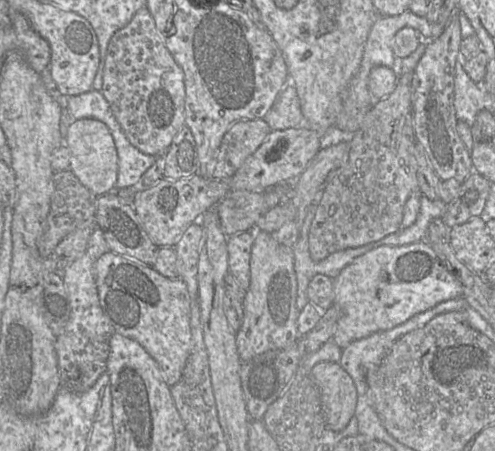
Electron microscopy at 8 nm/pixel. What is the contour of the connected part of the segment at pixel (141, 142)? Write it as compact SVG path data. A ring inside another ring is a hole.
M146 7L114 33L107 47L100 92L129 142L140 152L158 157L184 126L184 76Z

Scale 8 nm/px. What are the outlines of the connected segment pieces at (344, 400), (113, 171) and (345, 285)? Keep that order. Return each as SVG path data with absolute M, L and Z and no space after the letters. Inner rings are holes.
M320 362L310 372L321 395L327 427L343 430L355 415L357 390L351 376L336 362Z
M94 119L75 120L67 128L63 145L70 151L69 170L84 187L95 196L115 191L118 157L113 137L104 123Z
M421 240L408 245L381 246L355 258L333 279L334 304L340 309L340 318L331 340L344 349L352 342L369 335L390 330L413 316L431 309L441 302L463 297L463 289L456 277L447 269L432 245Z

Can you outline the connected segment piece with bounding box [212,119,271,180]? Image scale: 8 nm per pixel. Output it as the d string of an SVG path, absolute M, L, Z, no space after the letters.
M263 119L233 124L217 150L212 178L229 180L270 132L270 127Z

